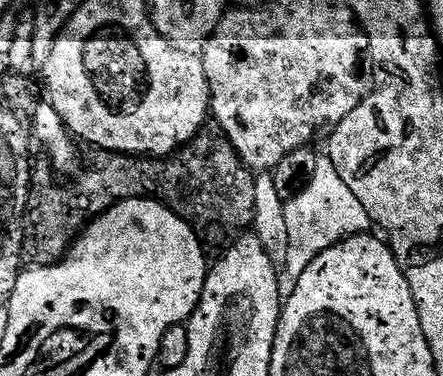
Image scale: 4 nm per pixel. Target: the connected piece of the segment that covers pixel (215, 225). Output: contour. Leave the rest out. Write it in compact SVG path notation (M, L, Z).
M208 133L197 134L187 146L181 146L163 160L151 156L105 153L101 162L94 163L89 170L81 169L75 175L76 182L69 186L59 186L52 179L53 171L47 165L37 165L32 172L28 209L24 211L23 261L32 266L52 266L63 259L74 239L93 218L100 217L105 210L128 198L145 196L164 203L179 218L186 220L201 243L209 247L227 247L256 221L256 178L225 134Z

